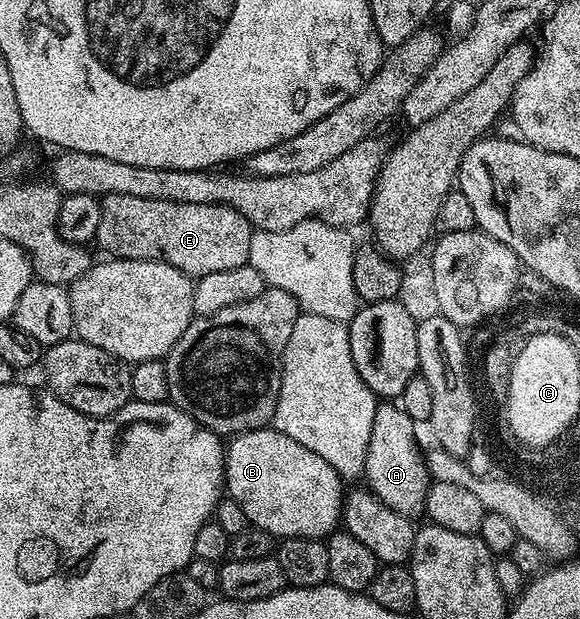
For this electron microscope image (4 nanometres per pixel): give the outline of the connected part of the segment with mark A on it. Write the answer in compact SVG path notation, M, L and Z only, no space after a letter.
M383 400L375 407L373 432L369 436L369 448L365 456L366 485L389 508L401 516L415 520L424 513L423 505L429 485L429 475L424 451L419 451L419 442L415 439L417 423L403 411L403 407L391 400Z

